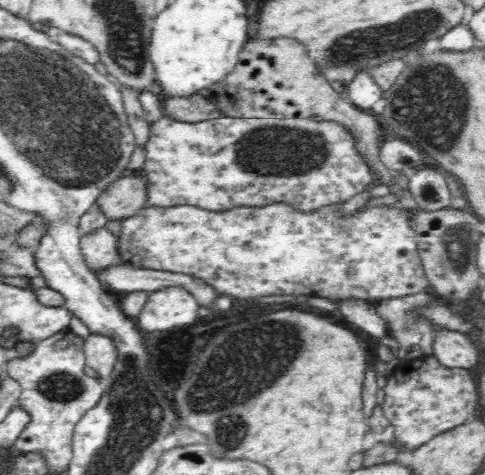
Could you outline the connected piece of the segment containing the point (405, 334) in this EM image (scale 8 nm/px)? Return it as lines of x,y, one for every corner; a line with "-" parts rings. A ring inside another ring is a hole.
421,292
374,303
376,311
387,323
388,334
401,345
399,357
404,358
412,345
416,345
424,353
432,353
436,325
426,318
418,318
412,314
418,305
428,305
432,301
432,295

